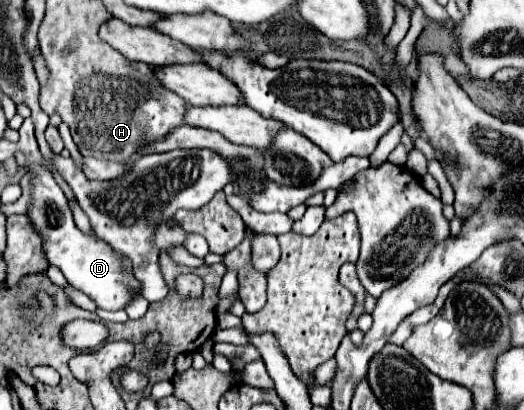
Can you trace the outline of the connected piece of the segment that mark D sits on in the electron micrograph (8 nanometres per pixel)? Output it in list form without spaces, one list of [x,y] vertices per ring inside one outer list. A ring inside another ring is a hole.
[[[26,118],[20,128],[20,140],[16,142],[18,152],[26,156],[26,168],[34,174],[30,180],[30,194],[32,202],[28,208],[28,218],[34,226],[34,230],[44,232],[44,252],[52,266],[60,268],[66,280],[80,292],[88,294],[92,300],[96,300],[98,308],[104,310],[120,310],[124,308],[134,294],[140,294],[140,282],[132,274],[126,272],[126,268],[120,262],[120,256],[102,240],[86,236],[80,232],[72,220],[72,210],[68,206],[68,198],[64,196],[62,188],[56,184],[50,170],[42,164],[42,154],[38,150],[36,138],[34,138],[34,126],[32,120]]]

